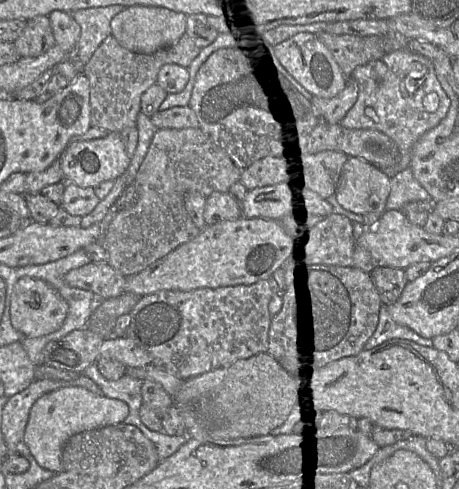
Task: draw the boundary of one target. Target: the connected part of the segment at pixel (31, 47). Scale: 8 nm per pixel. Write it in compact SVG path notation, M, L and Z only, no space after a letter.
M36 16L27 20L21 35L13 42L20 58L38 57L55 43L48 16Z

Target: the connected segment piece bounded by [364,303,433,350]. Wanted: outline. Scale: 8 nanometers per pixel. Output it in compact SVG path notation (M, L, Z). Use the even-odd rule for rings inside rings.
M382 303L378 325L373 335L365 343L364 349L372 349L390 339L405 339L422 346L433 347L432 339L424 338L412 329L396 323L388 312L388 305Z

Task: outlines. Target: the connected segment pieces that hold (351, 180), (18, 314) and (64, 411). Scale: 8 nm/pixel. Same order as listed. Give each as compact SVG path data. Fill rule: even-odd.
M349 157L342 168L335 199L353 213L382 215L390 187L391 177L384 171L357 157Z
M23 277L11 296L10 317L13 327L27 338L37 338L58 330L68 313L68 304L58 291L43 280Z
M79 386L62 387L41 396L32 406L24 441L38 464L55 473L63 471L62 449L73 435L122 423L128 416L127 404L105 395L96 395Z

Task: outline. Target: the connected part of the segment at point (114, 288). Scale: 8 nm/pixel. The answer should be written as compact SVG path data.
M94 262L70 270L64 279L70 287L91 291L99 300L120 296L126 283L126 277L109 264Z

